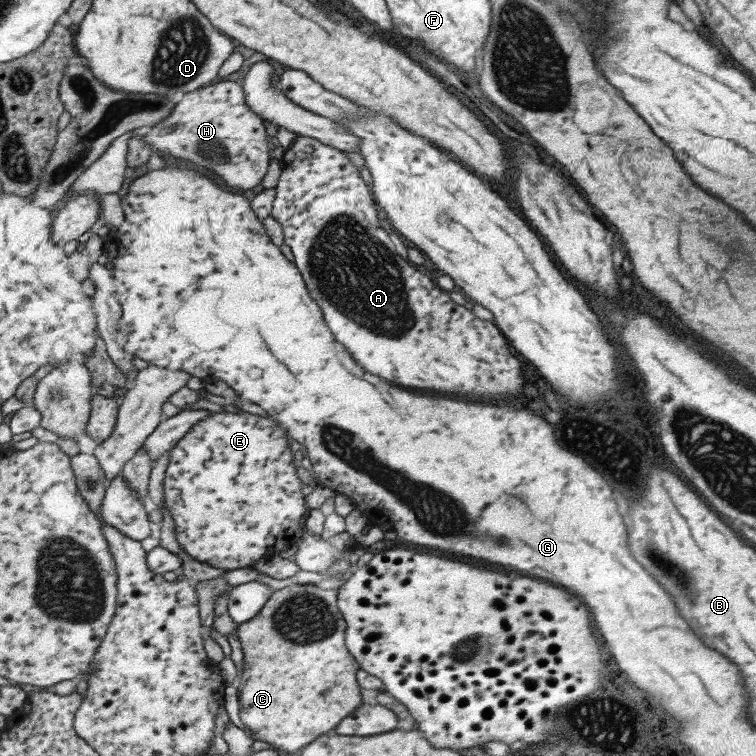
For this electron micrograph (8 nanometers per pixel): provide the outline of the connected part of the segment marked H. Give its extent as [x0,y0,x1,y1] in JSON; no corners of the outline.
[142,80,272,190]

